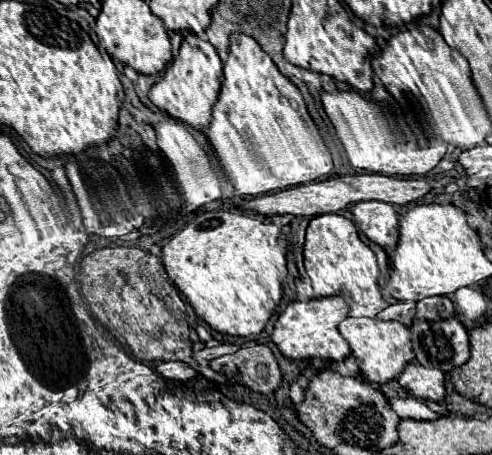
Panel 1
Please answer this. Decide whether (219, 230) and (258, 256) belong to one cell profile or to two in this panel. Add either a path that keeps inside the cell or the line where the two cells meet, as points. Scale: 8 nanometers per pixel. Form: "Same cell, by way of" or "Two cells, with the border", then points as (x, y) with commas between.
Same cell, by way of (237, 236)

